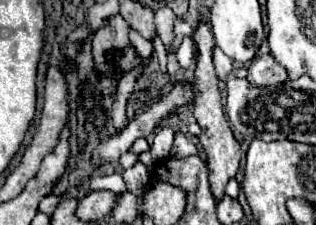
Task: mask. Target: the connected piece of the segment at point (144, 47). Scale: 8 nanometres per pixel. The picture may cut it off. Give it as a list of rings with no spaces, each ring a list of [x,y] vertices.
[[[135,29],[129,31],[129,39],[131,39],[131,45],[135,47],[135,51],[137,51],[145,61],[149,61],[151,53],[153,53],[153,45],[151,45],[147,39],[143,39]]]

